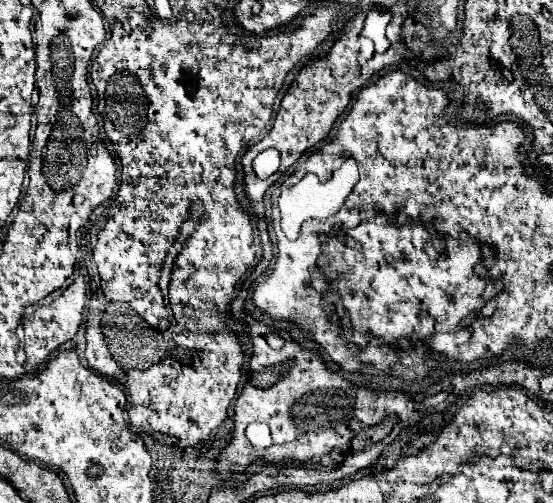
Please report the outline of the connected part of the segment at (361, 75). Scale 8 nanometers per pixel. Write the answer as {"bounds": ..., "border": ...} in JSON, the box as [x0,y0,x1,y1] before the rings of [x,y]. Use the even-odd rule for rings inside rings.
{"bounds":[241,28,397,210],"border":[[[345,28],[345,34],[339,38],[339,42],[335,42],[335,46],[323,57],[323,60],[313,60],[299,72],[299,76],[295,78],[295,82],[283,96],[283,102],[275,116],[275,124],[273,124],[271,132],[259,144],[251,146],[245,152],[245,156],[241,160],[241,164],[245,168],[245,192],[255,210],[265,210],[263,196],[275,178],[267,178],[267,180],[257,178],[253,172],[253,166],[251,166],[253,158],[267,148],[277,148],[281,152],[281,168],[291,166],[293,162],[299,160],[307,148],[321,142],[329,134],[337,116],[347,108],[353,92],[357,88],[365,86],[366,81],[373,74],[377,74],[374,71],[377,68],[377,62],[385,62],[385,68],[397,64],[397,54],[393,54],[393,56],[391,54],[375,54],[375,46],[369,38],[365,38],[361,34],[359,36],[351,36],[351,34],[355,34],[355,32],[351,32],[351,28]],[[347,40],[349,42],[353,40],[355,46],[353,48],[346,47],[344,44],[347,44]]]}

